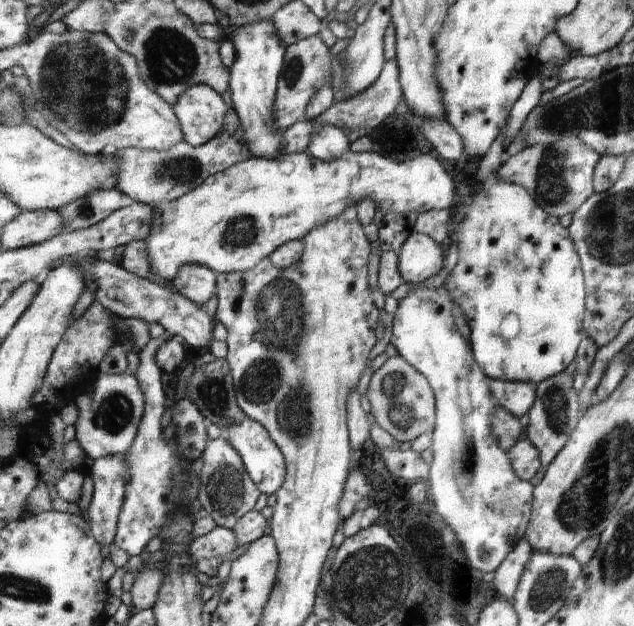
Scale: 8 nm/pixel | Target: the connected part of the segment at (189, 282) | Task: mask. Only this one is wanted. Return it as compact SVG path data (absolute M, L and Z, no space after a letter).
M185 265L175 279L172 280L173 288L184 295L189 301L205 305L215 293L218 292L219 273L203 265Z

